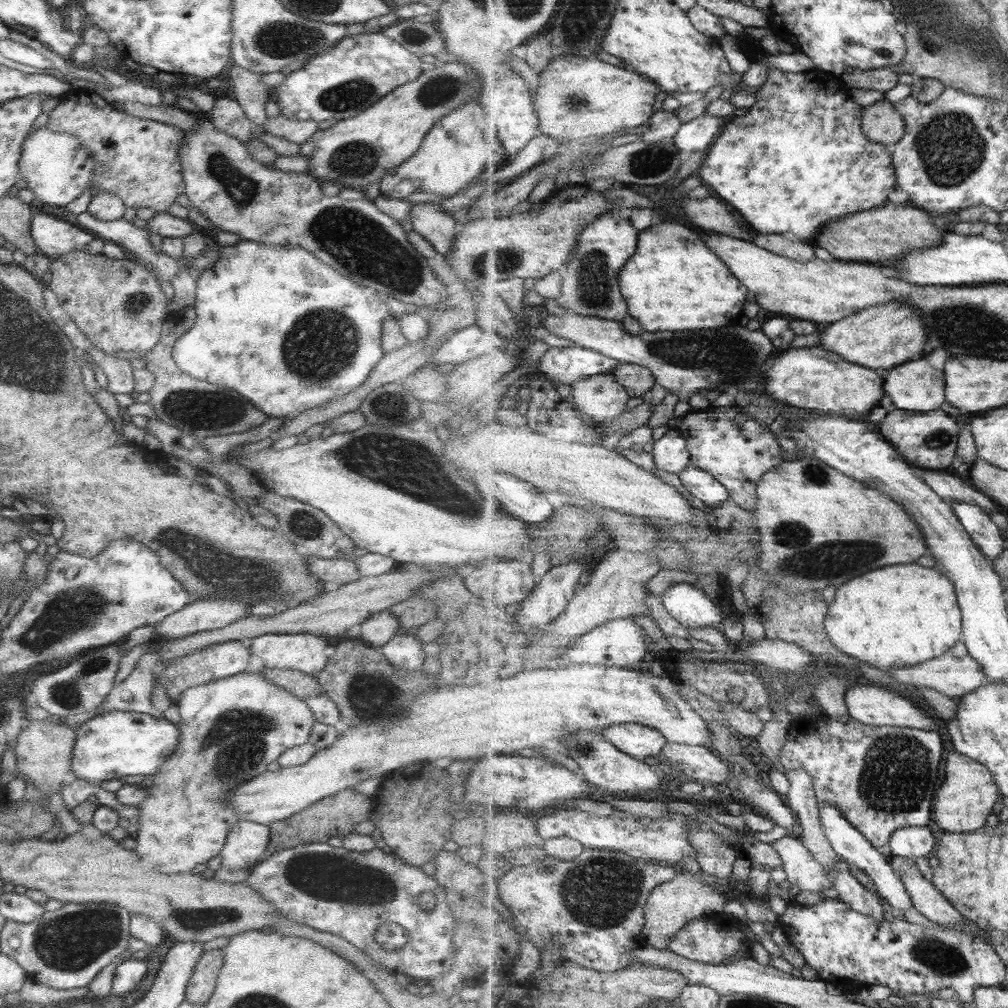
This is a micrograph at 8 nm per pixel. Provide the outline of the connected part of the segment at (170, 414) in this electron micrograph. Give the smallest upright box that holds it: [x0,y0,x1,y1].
[144,309,267,438]

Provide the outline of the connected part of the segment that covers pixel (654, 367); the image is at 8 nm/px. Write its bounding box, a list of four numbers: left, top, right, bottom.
[527,311,779,417]

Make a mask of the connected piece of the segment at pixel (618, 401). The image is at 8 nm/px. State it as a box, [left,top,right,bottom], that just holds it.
[571,373,632,423]

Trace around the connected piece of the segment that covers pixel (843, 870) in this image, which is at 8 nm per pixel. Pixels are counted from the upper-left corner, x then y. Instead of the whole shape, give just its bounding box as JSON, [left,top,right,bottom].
[833,858,885,921]

